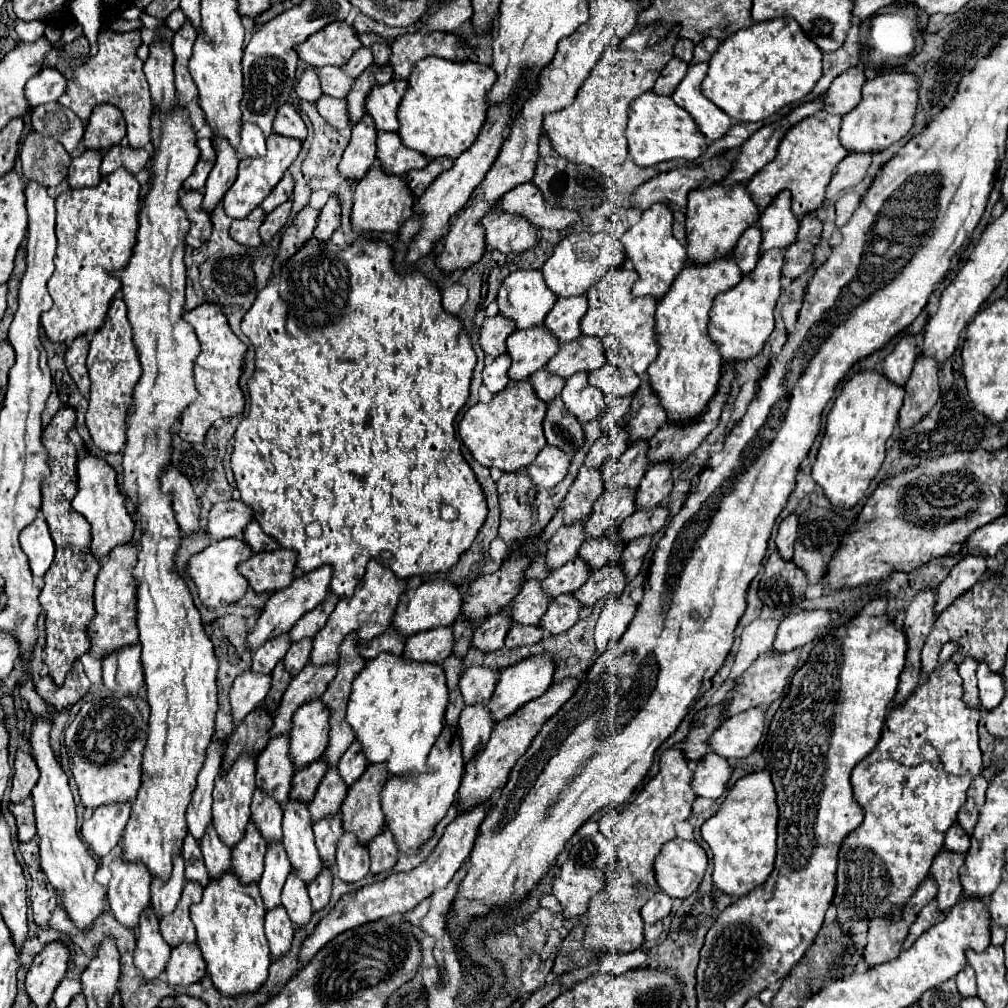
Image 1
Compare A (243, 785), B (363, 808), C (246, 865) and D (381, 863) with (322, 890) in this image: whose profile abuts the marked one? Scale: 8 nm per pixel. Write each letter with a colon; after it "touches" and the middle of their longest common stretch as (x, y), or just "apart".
A: apart
B: apart
C: apart
D: apart

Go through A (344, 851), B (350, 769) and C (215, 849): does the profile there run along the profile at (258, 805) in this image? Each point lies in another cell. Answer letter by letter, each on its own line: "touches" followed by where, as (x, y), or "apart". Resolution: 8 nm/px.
A: apart
B: apart
C: apart

